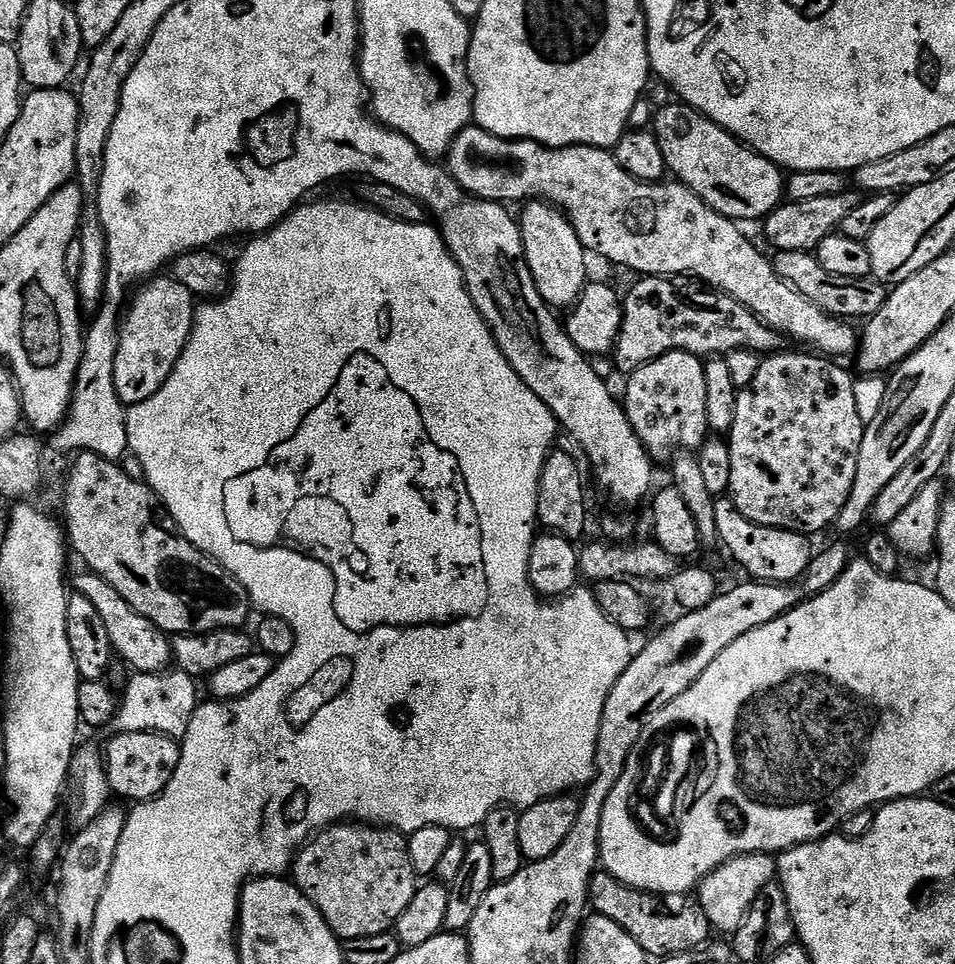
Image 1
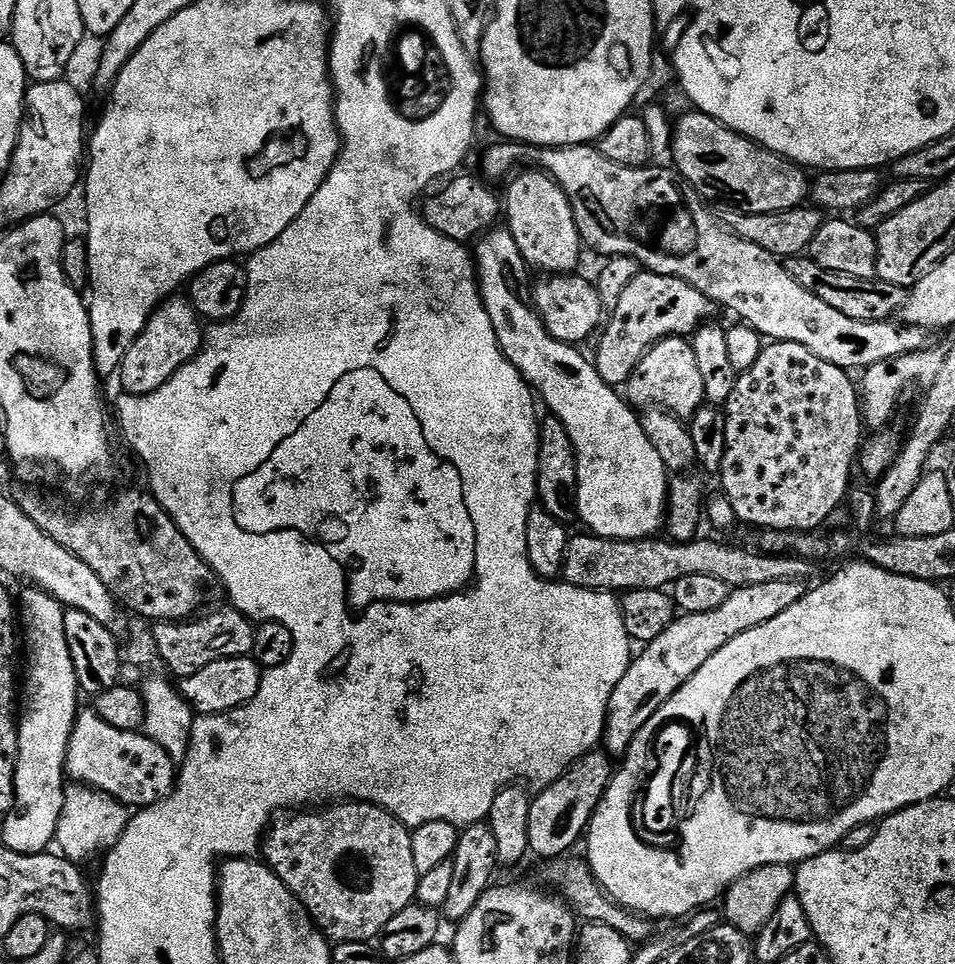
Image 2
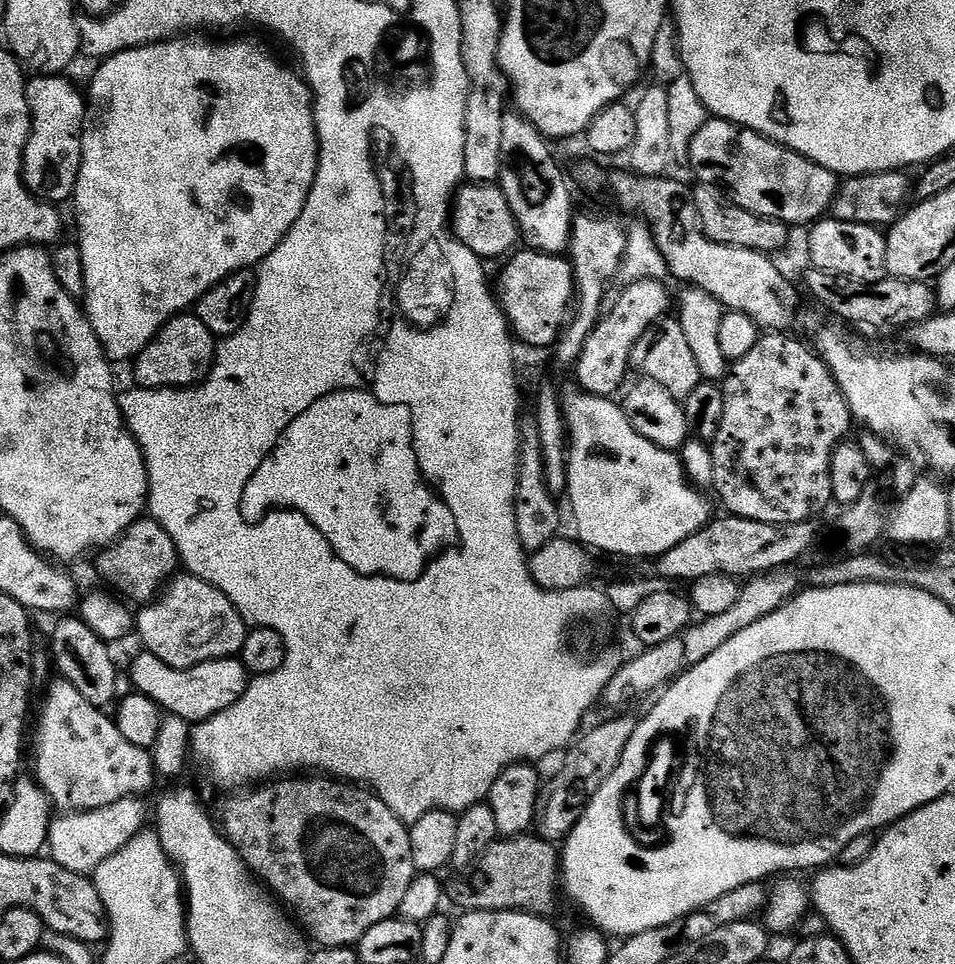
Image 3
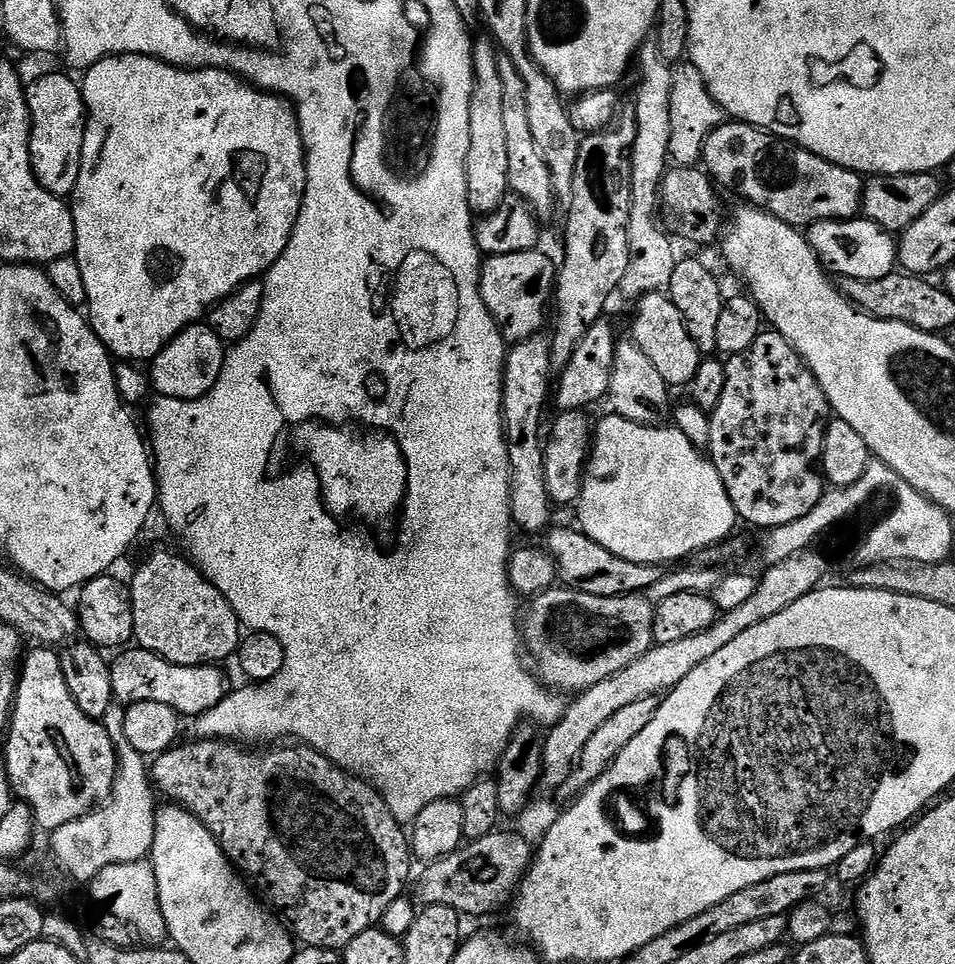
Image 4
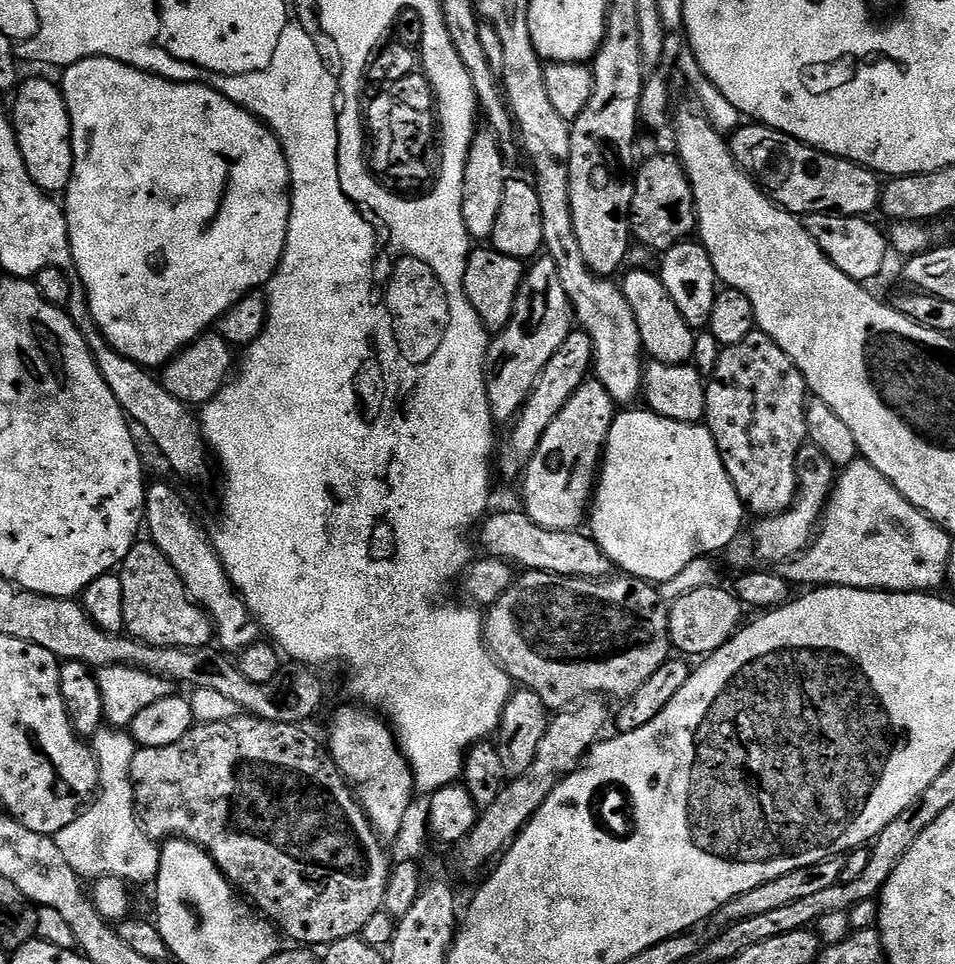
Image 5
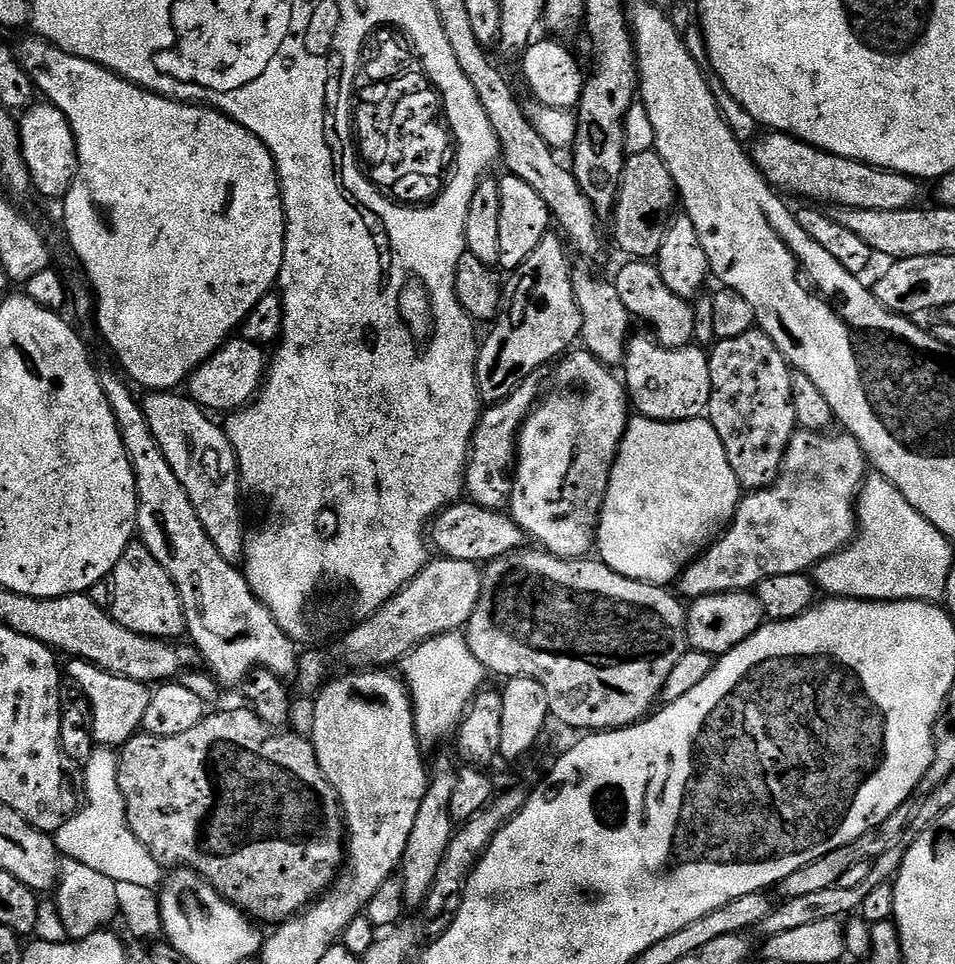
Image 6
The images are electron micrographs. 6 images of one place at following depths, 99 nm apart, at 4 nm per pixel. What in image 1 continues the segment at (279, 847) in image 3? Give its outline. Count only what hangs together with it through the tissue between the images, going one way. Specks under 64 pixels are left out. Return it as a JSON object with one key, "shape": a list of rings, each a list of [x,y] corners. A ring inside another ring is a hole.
{"shape":[[[337,822],[315,833],[312,839],[299,849],[294,861],[295,872],[294,883],[304,891],[306,898],[310,898],[310,902],[314,902],[314,906],[326,918],[326,922],[335,936],[340,937],[341,941],[344,942],[352,939],[366,938],[370,935],[382,935],[383,932],[392,932],[398,920],[402,918],[406,908],[410,906],[412,899],[416,897],[418,891],[418,883],[416,884],[416,880],[418,881],[418,873],[410,858],[410,850],[408,849],[408,841],[405,833],[383,826],[369,826],[363,822]]]}

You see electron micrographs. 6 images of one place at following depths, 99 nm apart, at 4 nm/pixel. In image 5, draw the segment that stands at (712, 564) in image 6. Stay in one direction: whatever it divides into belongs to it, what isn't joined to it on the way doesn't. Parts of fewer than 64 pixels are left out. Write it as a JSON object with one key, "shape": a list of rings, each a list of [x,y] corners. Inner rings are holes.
{"shape":[[[805,446],[796,459],[796,500],[777,516],[766,516],[755,521],[752,529],[741,531],[727,549],[726,557],[736,570],[760,570],[765,566],[780,566],[795,561],[814,539],[814,533],[828,505],[828,493],[834,483],[834,467],[822,450]]]}

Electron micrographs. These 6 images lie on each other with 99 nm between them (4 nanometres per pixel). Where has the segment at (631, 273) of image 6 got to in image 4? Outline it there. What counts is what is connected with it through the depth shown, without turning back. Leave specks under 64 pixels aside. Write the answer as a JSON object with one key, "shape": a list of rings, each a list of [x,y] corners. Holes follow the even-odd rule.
{"shape":[[[645,291],[636,304],[636,317],[632,320],[631,339],[635,340],[642,354],[650,358],[650,363],[662,374],[664,381],[673,389],[688,386],[698,372],[702,354],[678,314],[678,306],[664,292]]]}

